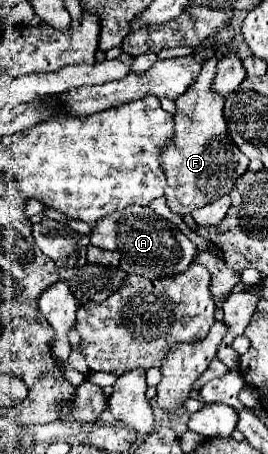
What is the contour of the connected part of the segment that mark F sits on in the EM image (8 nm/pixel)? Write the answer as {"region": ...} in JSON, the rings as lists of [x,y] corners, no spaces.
{"region":[[[229,25],[221,27],[215,35],[209,37],[209,41],[215,43],[213,47],[217,55],[207,59],[195,85],[191,85],[189,91],[185,91],[181,97],[175,99],[177,113],[173,115],[175,117],[173,145],[169,145],[163,151],[159,161],[167,175],[165,199],[171,211],[177,215],[189,215],[193,209],[203,207],[221,195],[227,195],[233,187],[233,181],[239,175],[243,175],[249,165],[249,159],[237,149],[237,145],[229,137],[229,131],[223,119],[223,99],[211,91],[215,65],[219,57],[223,57],[225,49],[229,47],[231,37],[233,37],[233,29]]]}

